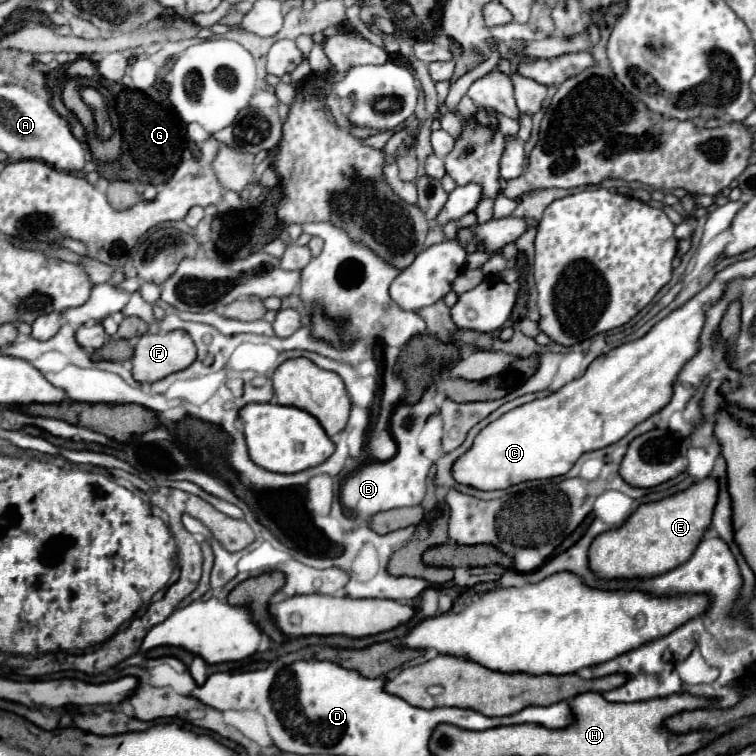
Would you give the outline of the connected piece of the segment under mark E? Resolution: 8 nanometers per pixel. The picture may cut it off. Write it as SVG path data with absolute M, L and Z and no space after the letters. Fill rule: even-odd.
M706 477L704 481L694 483L682 493L656 503L640 505L622 527L606 531L592 541L588 551L590 571L608 581L646 579L656 577L658 573L668 573L670 569L682 565L690 559L704 531L708 529L716 497L718 483L712 477Z

